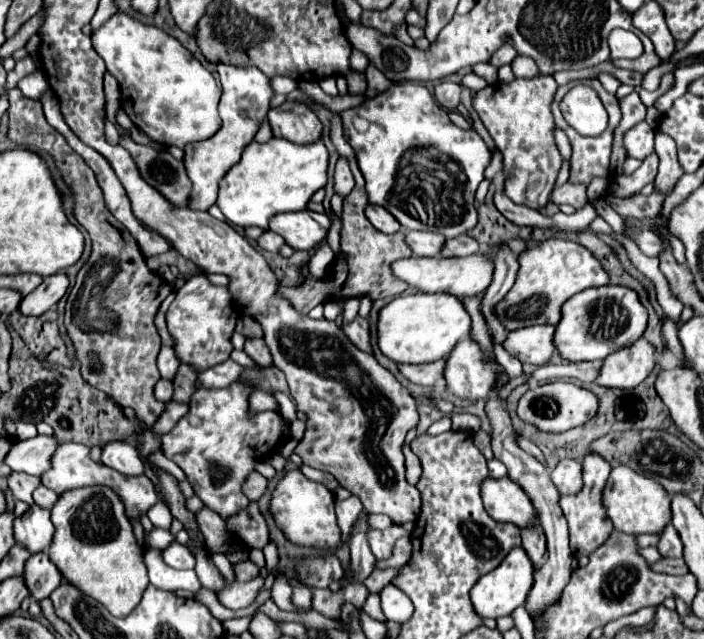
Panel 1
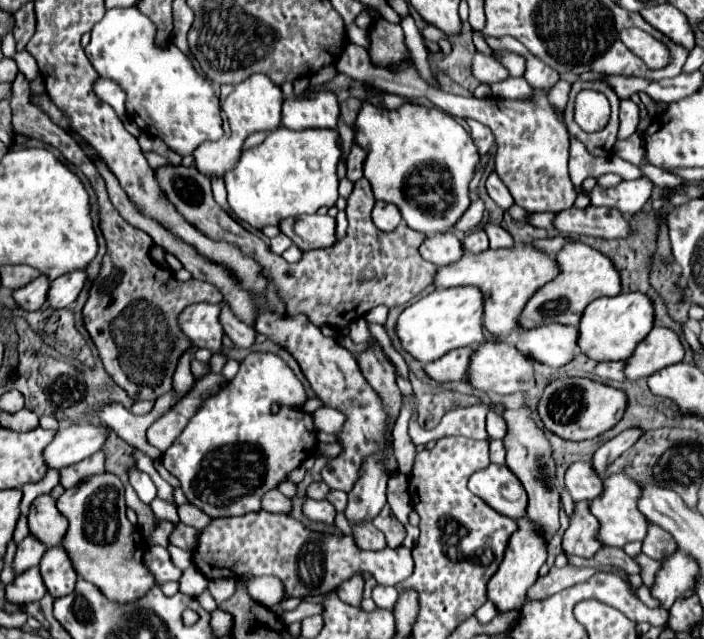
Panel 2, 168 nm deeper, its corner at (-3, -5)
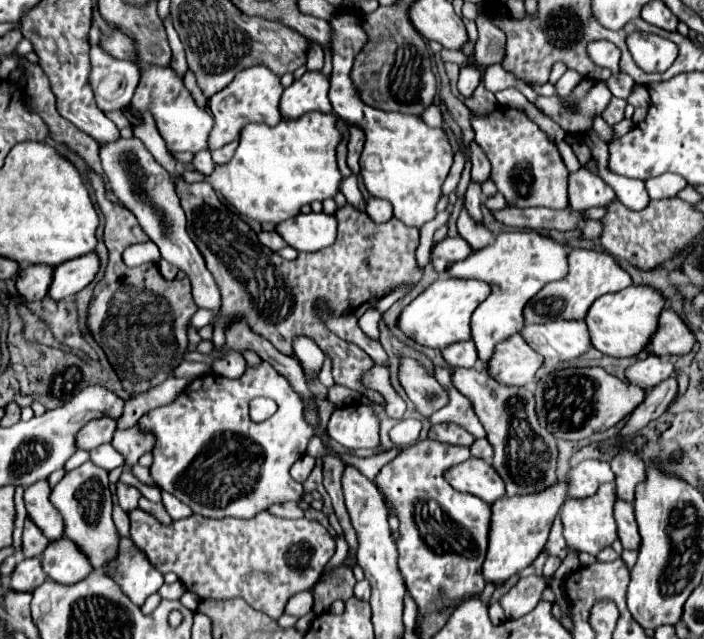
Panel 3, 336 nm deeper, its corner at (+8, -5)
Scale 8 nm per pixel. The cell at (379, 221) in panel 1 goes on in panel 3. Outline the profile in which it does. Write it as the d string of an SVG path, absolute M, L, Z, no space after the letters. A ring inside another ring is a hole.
M370 198L368 206L366 206L366 214L378 224L388 222L392 218L392 206L380 198Z

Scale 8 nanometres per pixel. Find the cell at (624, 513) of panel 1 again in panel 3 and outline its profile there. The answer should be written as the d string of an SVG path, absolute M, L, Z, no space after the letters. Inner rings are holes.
M602 484L598 488L598 492L590 498L584 500L566 500L562 510L560 510L560 518L562 518L562 526L564 526L564 540L568 544L568 548L574 548L576 552L588 552L588 554L598 554L602 548L610 546L618 534L616 534L616 520L612 514L612 506L616 500L616 492L614 492L614 484Z

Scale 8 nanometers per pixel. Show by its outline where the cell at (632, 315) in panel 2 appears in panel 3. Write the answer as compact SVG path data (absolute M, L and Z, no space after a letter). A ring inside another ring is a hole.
M628 286L626 290L598 298L586 316L594 348L614 358L632 358L644 352L652 332L658 328L658 316L664 308L664 302L664 296L650 286Z

